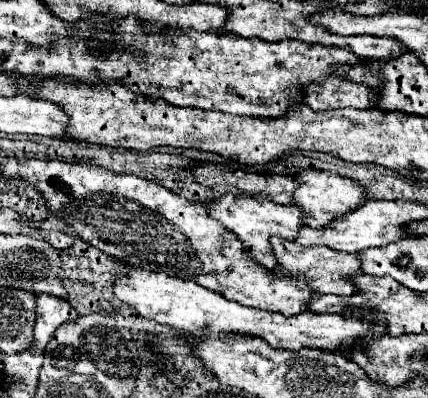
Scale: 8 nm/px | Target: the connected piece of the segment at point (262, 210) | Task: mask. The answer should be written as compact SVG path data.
M222 194L218 198L214 198L212 202L206 204L206 212L208 216L212 216L214 220L220 220L220 224L236 234L240 238L240 242L244 244L244 248L252 254L252 258L262 264L264 268L272 270L276 268L276 258L272 256L272 248L270 248L270 238L272 236L280 236L280 238L288 238L294 240L298 236L298 228L304 224L302 222L302 214L296 206L282 206L282 204L274 204L270 200L256 200L254 196L234 196L234 194Z

